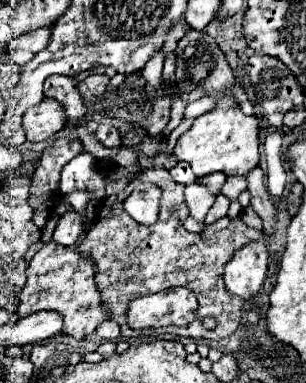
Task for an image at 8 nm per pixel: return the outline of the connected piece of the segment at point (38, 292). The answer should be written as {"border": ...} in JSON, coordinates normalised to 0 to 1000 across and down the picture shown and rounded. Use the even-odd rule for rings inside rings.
{"border":[[[183,629],[150,634],[98,681],[85,702],[92,739],[65,765],[59,828],[92,828],[124,812],[183,812],[209,828],[209,854],[196,869],[229,875],[242,885],[275,885],[307,859],[353,833],[340,796],[327,791],[327,765],[307,739],[307,687],[294,666],[255,661],[235,645],[190,640]]]}

